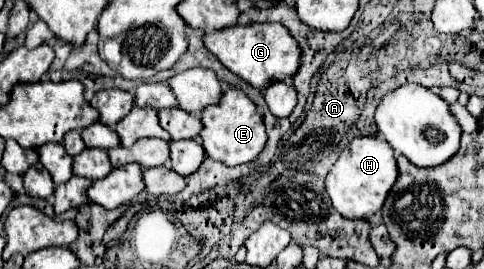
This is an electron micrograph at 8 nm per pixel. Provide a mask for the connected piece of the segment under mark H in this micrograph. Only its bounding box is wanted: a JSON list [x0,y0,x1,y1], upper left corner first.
[326,136,398,218]

